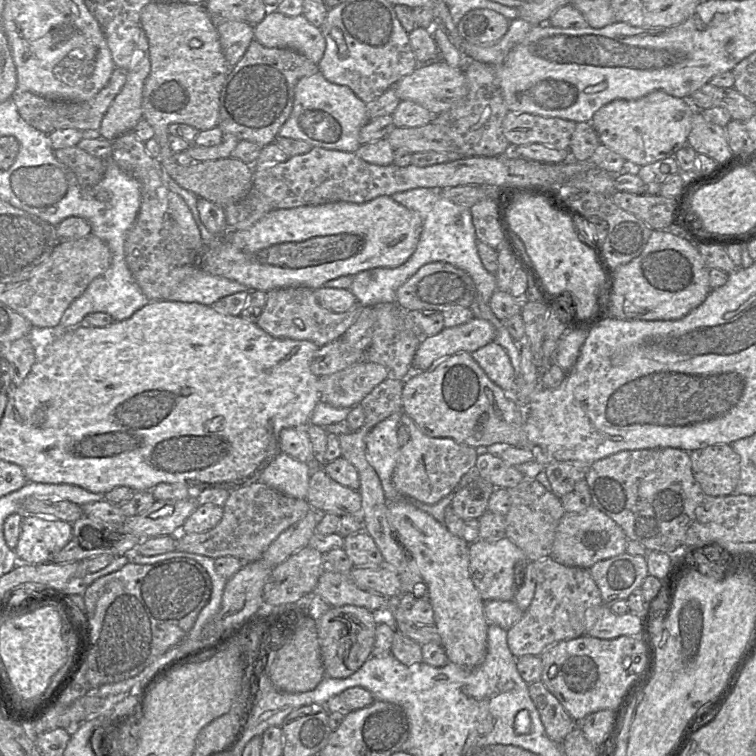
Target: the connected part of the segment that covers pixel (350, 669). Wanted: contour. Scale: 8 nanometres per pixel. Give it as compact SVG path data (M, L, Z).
M331 607L315 620L325 675L340 679L352 675L370 657L375 641L378 616L362 607Z

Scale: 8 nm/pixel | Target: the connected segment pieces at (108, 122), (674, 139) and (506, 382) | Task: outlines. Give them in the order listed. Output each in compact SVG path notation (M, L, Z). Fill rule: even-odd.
M141 29L127 71L126 82L113 100L100 126L101 137L114 141L130 132L143 117L142 94L151 70L148 39Z
M655 90L635 100L616 99L605 104L590 123L600 143L625 160L621 173L637 174L640 167L674 157L687 144L695 110L688 100Z
M491 342L471 355L487 376L512 397L516 375L506 350Z

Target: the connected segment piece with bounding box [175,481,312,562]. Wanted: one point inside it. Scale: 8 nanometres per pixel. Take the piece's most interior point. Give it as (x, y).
(254, 515)

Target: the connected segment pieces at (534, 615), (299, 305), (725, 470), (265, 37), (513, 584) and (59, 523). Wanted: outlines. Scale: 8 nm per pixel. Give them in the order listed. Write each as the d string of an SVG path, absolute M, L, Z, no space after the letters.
M551 557L531 562L534 564L536 578L534 597L520 621L507 631L507 644L516 658L525 655L541 656L545 650L560 641L585 636L587 630L598 620L599 607L604 604L599 588L589 569L565 566Z
M282 287L267 292L266 304L256 324L277 338L308 340L318 347L340 339L346 330L355 322L360 312L357 305L344 312L332 312L320 305L314 289L307 287Z
M714 444L689 452L692 473L705 496L735 492L740 476L740 457L730 444Z
M274 9L254 27L254 39L265 47L295 50L316 64L326 48L320 29L303 15L286 16Z
M510 539L494 542L476 540L469 544L469 571L472 581L484 601L513 600L522 585L530 560Z
M23 515L15 553L20 562L47 563L67 545L72 524L58 518Z

